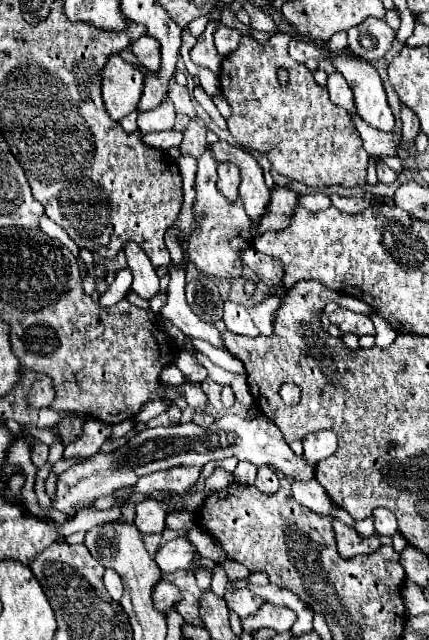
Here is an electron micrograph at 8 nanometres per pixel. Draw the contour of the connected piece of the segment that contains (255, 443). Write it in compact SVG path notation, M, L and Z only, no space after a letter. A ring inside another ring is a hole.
M223 415L215 419L215 423L205 429L195 423L179 423L169 427L155 427L155 429L143 429L135 433L129 443L123 447L111 451L111 453L97 453L89 459L83 459L69 471L61 473L57 481L57 497L53 499L53 507L59 511L65 511L69 515L75 515L75 509L91 507L91 503L97 497L111 495L115 489L131 487L137 483L139 477L171 469L171 467L189 467L197 465L203 467L209 461L221 461L227 457L237 457L239 461L249 461L257 467L271 465L283 471L285 475L291 475L297 481L309 481L315 477L315 469L305 463L303 457L297 457L291 447L285 443L281 429L271 423L267 417L259 417L253 421L241 419L237 415Z

